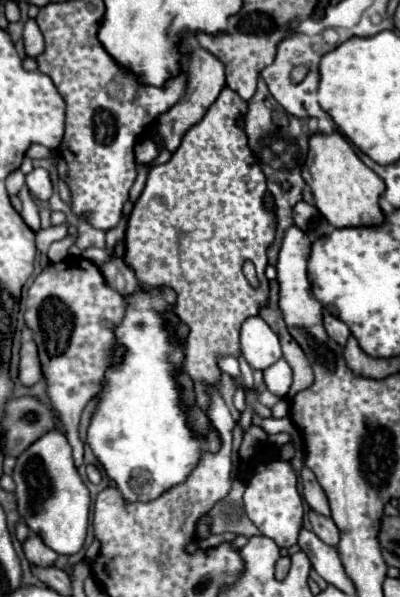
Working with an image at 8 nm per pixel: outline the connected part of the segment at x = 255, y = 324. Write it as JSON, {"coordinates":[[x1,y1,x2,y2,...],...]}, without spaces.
{"coordinates":[[252,316,242,324,240,346,242,356,254,370,266,370,282,358,278,336,260,316]]}

